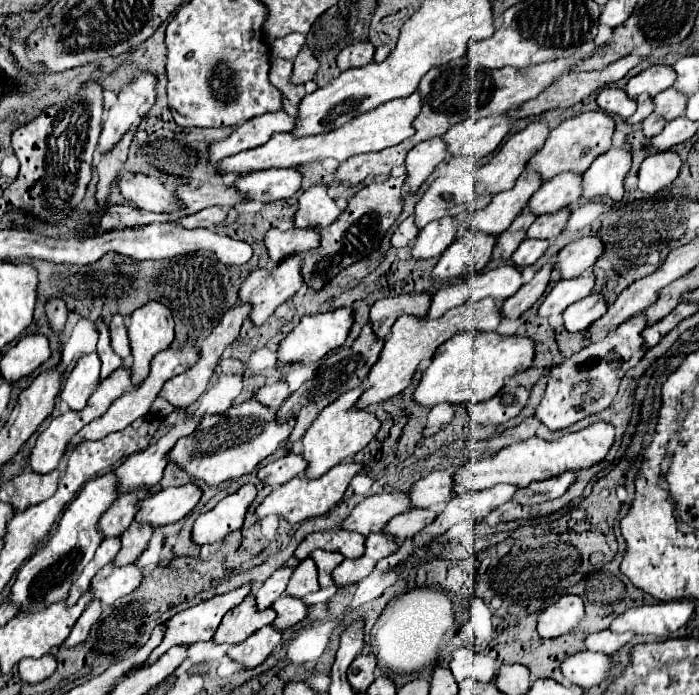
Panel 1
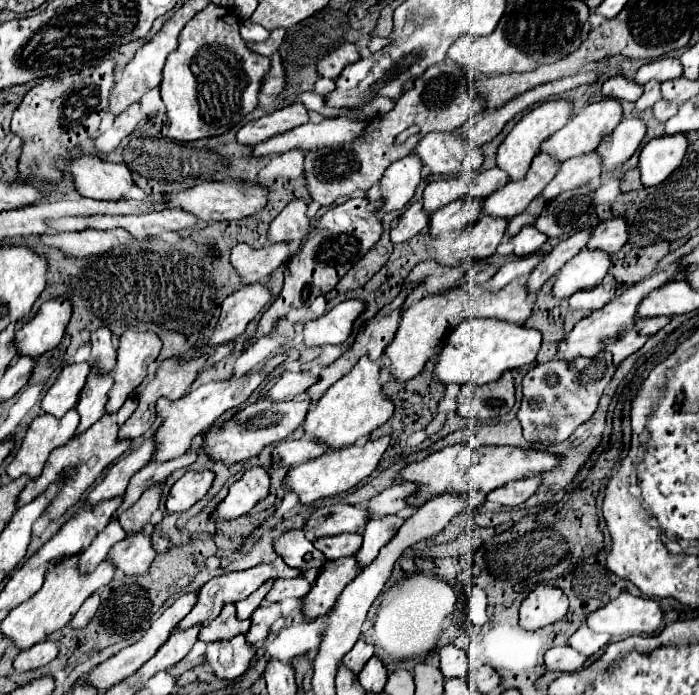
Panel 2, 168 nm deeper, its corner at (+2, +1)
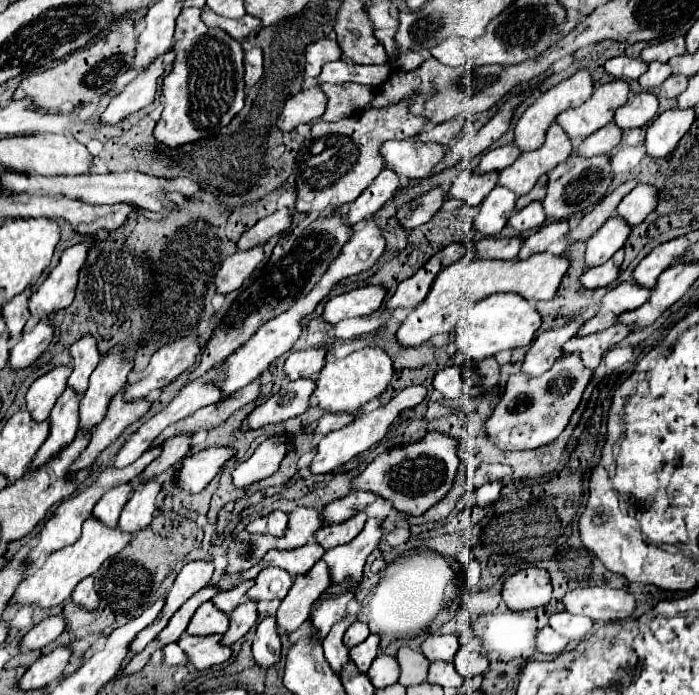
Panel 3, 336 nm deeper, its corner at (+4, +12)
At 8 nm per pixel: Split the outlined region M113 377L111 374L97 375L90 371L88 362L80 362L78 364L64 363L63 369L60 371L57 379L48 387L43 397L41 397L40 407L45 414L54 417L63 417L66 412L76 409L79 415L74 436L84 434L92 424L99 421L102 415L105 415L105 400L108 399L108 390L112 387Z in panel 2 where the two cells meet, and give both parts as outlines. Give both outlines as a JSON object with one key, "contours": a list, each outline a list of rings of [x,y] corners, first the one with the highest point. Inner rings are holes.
{"contours":[[[[88,362],[64,363],[57,379],[41,397],[40,407],[45,414],[60,418],[72,410],[91,373]]],[[[89,374],[84,388],[80,391],[76,406],[73,408],[79,415],[74,436],[84,434],[84,431],[99,421],[102,415],[105,415],[105,400],[108,399],[108,390],[112,384],[113,377],[111,374]]]]}

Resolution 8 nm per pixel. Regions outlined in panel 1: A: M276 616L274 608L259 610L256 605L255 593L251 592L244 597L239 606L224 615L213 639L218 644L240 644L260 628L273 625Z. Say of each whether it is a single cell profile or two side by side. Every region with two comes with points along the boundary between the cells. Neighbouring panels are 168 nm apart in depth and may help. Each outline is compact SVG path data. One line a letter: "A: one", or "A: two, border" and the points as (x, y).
A: one

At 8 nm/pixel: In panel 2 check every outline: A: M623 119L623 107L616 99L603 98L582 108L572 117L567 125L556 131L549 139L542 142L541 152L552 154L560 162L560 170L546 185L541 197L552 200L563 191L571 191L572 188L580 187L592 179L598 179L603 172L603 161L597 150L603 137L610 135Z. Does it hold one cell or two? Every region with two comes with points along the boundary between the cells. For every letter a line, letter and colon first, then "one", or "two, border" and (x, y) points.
A: two, border (596, 150), (571, 156), (560, 163)

